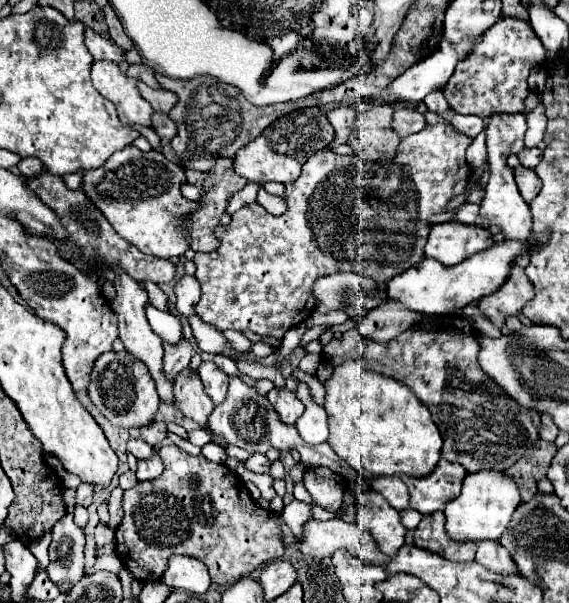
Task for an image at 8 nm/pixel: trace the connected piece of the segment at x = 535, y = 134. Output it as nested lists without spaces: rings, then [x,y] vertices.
[[[539,96],[539,104],[533,110],[525,112],[525,118],[527,118],[527,126],[529,126],[529,134],[525,134],[525,146],[533,148],[543,140],[545,124],[547,124],[545,108],[541,106],[541,96]]]

